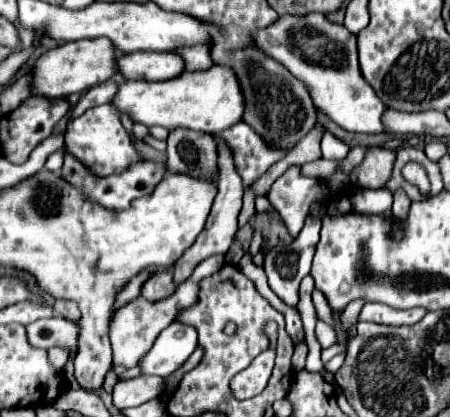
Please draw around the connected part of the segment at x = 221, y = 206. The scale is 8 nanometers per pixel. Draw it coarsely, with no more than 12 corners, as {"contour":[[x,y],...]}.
{"contour":[[217,141],[219,183],[203,233],[173,265],[175,285],[209,255],[225,255],[241,211],[243,183]]}

